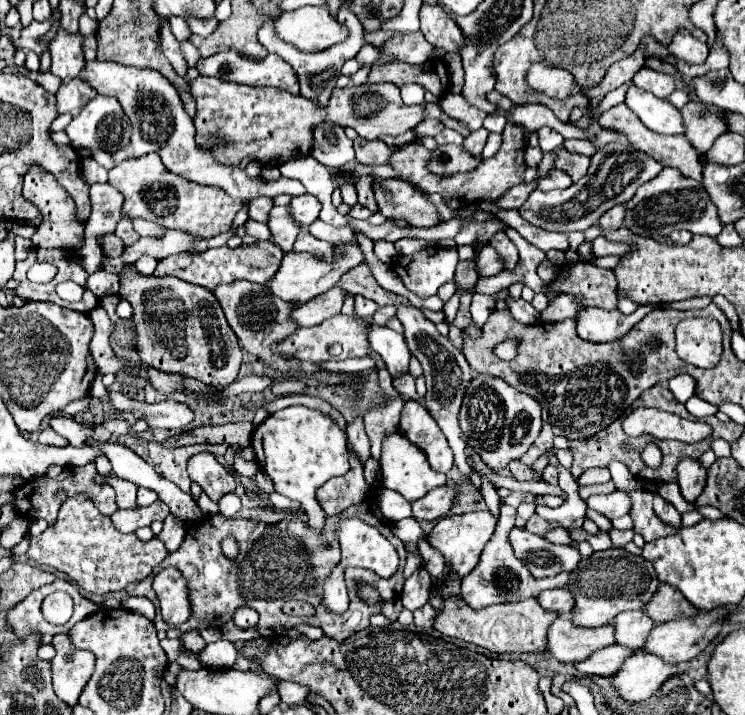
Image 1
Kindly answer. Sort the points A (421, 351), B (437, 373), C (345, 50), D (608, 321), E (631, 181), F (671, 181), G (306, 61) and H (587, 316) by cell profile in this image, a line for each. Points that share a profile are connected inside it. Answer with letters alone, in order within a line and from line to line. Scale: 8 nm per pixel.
A B
C G
D H
E
F

